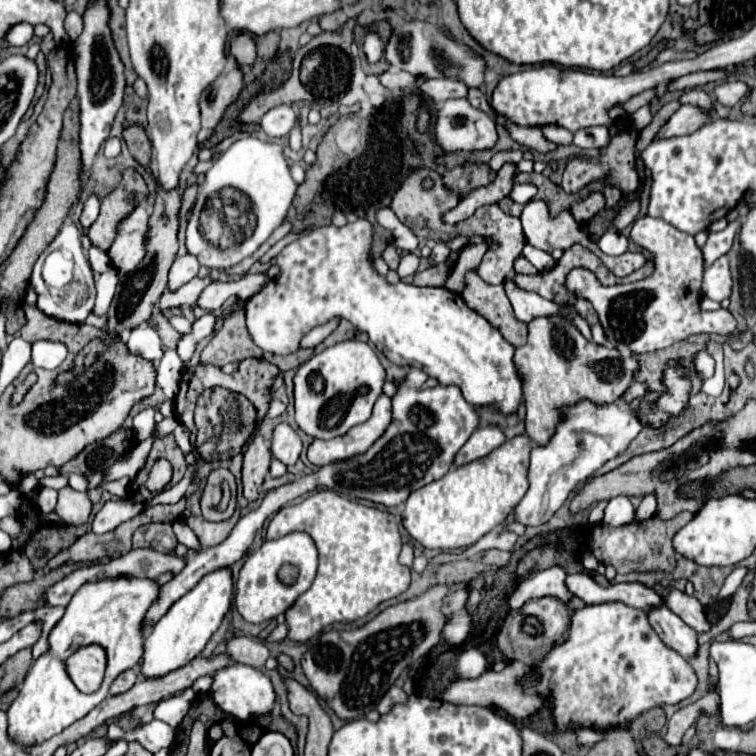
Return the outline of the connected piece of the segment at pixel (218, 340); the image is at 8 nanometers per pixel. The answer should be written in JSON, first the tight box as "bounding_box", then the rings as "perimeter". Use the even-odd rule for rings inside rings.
{"bounding_box":[202,302,262,366],"perimeter":[[[240,302],[238,310],[232,312],[232,318],[222,320],[220,332],[216,332],[202,350],[202,362],[226,366],[244,358],[262,358],[262,350],[254,344],[254,340],[250,340],[250,334],[246,332],[244,316],[244,302]]]}

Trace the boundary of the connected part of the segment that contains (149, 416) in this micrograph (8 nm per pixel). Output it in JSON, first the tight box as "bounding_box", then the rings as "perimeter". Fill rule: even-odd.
{"bounding_box":[134,410,156,440],"perimeter":[[[142,410],[134,416],[134,434],[138,440],[146,440],[154,430],[154,412],[156,410]]]}

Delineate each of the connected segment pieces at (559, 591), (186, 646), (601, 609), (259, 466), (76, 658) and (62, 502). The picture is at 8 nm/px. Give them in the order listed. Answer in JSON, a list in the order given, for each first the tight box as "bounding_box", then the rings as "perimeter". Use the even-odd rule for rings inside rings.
[{"bounding_box":[510,564,574,610],"perimeter":[[[558,564],[536,572],[532,578],[518,584],[514,594],[510,596],[510,606],[518,610],[528,600],[542,598],[542,596],[554,596],[562,602],[570,602],[574,598],[574,594],[566,586],[566,576],[568,576],[566,570]]]},{"bounding_box":[142,568,232,678],"perimeter":[[[228,568],[206,574],[190,592],[186,592],[166,616],[148,632],[144,638],[144,656],[142,656],[142,678],[162,678],[172,670],[186,666],[194,660],[206,646],[208,638],[218,630],[224,614],[228,612],[232,598],[232,572]]]},{"bounding_box":[528,602,696,730],"perimeter":[[[606,602],[572,610],[570,618],[572,626],[568,640],[546,654],[540,668],[532,676],[532,686],[528,688],[528,692],[540,692],[552,698],[554,720],[560,730],[568,730],[572,726],[594,726],[598,730],[624,726],[652,706],[680,702],[694,692],[696,674],[692,666],[686,658],[662,644],[658,634],[648,624],[646,612],[630,608],[622,602]]]},{"bounding_box":[242,434,272,502],"perimeter":[[[256,434],[244,452],[244,468],[242,468],[244,496],[248,502],[258,500],[258,492],[268,474],[270,462],[272,462],[270,446],[260,434]]]},{"bounding_box":[66,644,106,692],"perimeter":[[[96,644],[82,646],[70,660],[66,660],[66,672],[80,692],[96,692],[102,684],[106,668],[106,652]]]},{"bounding_box":[56,486,92,524],"perimeter":[[[64,486],[58,492],[58,504],[56,504],[56,514],[60,516],[62,522],[66,524],[84,524],[90,516],[92,510],[92,502],[88,496],[84,496],[82,492],[72,490],[70,486]]]}]

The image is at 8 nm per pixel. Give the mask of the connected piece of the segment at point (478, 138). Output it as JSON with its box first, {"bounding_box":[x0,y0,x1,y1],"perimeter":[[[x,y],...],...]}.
{"bounding_box":[432,98,498,154],"perimeter":[[[466,98],[446,100],[438,108],[436,120],[434,120],[434,126],[432,126],[432,134],[434,134],[434,140],[436,140],[438,148],[444,150],[446,154],[450,154],[450,152],[490,150],[490,148],[494,148],[494,144],[498,140],[498,132],[496,132],[494,120],[488,114],[484,114],[482,110],[472,108]]]}

